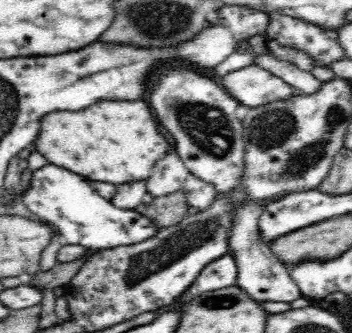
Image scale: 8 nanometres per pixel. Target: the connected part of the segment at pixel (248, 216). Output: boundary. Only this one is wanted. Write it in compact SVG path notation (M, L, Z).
M284 191L276 197L268 197L267 200L254 200L250 196L243 197L243 193L236 193L237 201L231 203L232 218L227 235L227 253L233 257L237 267L236 285L258 302L284 301L288 303L303 296L301 289L288 273L288 267L280 263L279 258L270 251L269 243L264 240L262 230L260 230L260 218L264 216L268 205L292 193L294 192Z

